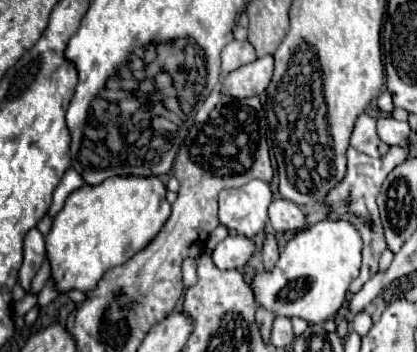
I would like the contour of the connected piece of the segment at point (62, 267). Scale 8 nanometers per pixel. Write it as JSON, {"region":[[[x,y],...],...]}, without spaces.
{"region":[[[109,177],[109,181],[103,181],[97,187],[83,185],[81,189],[73,191],[67,197],[65,207],[53,219],[53,227],[45,237],[47,259],[51,265],[51,281],[55,283],[57,293],[69,293],[73,289],[79,289],[83,293],[93,291],[103,273],[123,265],[135,253],[145,249],[169,219],[171,205],[167,203],[165,193],[167,189],[159,177]]]}

